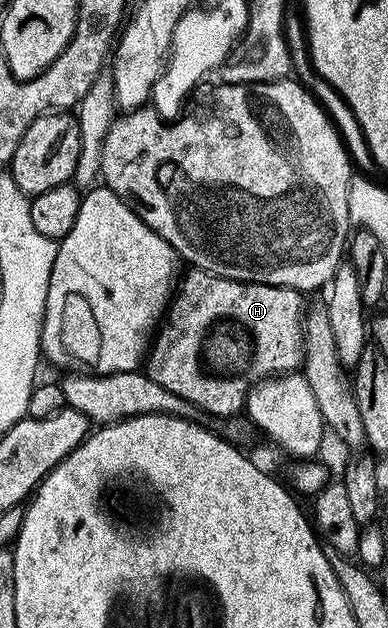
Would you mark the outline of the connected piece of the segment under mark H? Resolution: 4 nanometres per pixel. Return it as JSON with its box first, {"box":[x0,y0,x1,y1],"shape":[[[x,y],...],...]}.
{"box":[146,268,305,417],"shape":[[[189,268],[187,272],[179,282],[146,354],[146,372],[154,383],[186,399],[197,410],[205,409],[216,417],[232,417],[247,406],[248,393],[253,385],[273,375],[301,368],[304,359],[305,298],[300,290],[281,285],[235,281],[194,268]]]}

